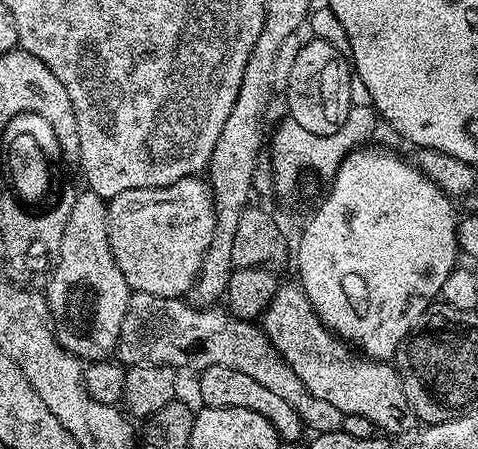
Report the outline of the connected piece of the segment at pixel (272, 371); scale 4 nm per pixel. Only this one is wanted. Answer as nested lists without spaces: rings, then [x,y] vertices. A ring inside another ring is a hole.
[[[135,291],[131,294],[124,325],[120,325],[120,337],[116,348],[116,359],[122,367],[173,367],[179,372],[186,370],[201,373],[209,367],[227,367],[240,373],[248,373],[260,385],[272,389],[284,397],[296,413],[300,413],[303,424],[311,432],[342,430],[340,409],[329,401],[312,397],[308,389],[292,373],[290,366],[282,362],[281,355],[272,345],[261,326],[245,319],[236,319],[222,305],[195,305],[185,303],[185,298],[157,299],[152,293]]]

